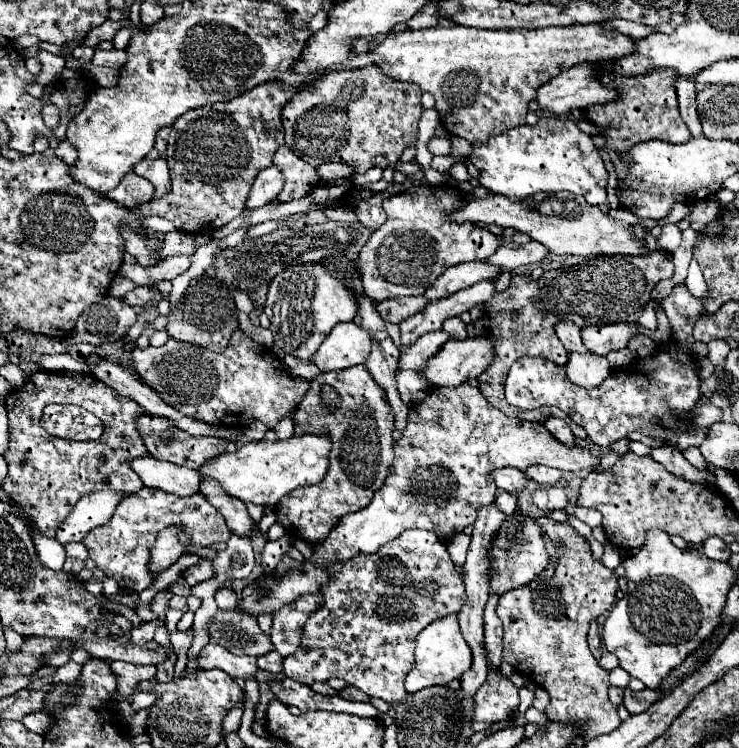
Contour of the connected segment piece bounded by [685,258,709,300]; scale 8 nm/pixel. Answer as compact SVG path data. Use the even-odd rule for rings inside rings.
M695 258L691 260L691 266L689 266L689 274L687 274L685 286L687 286L689 292L691 292L695 298L699 298L699 300L703 300L703 298L709 296L709 288L707 288L707 284L705 284L705 280L703 280L701 268L699 268L699 264L697 264Z

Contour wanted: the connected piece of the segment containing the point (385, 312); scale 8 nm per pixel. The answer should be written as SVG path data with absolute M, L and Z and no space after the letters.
M415 296L415 298L393 298L387 302L375 302L375 308L379 310L379 314L385 322L399 324L399 322L407 320L409 316L423 312L425 304L427 304L425 296Z

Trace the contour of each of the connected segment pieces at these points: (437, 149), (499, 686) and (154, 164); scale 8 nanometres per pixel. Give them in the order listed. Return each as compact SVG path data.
M433 136L429 142L429 150L435 156L449 156L451 154L451 138L447 136Z
M489 670L487 682L477 690L475 698L475 720L473 730L483 732L489 730L493 722L497 720L509 720L519 706L519 694L513 682L495 672Z
M145 158L133 168L133 172L147 178L155 186L155 196L153 198L161 198L171 190L171 178L169 178L165 158L157 158L157 160L147 160Z

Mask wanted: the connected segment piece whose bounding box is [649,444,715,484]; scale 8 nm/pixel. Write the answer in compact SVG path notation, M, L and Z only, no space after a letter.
M659 446L653 448L649 454L653 460L657 460L659 464L663 464L671 474L679 476L679 478L687 478L689 482L699 482L699 484L715 484L715 476L711 472L703 472L693 468L679 450L675 450L673 446Z

